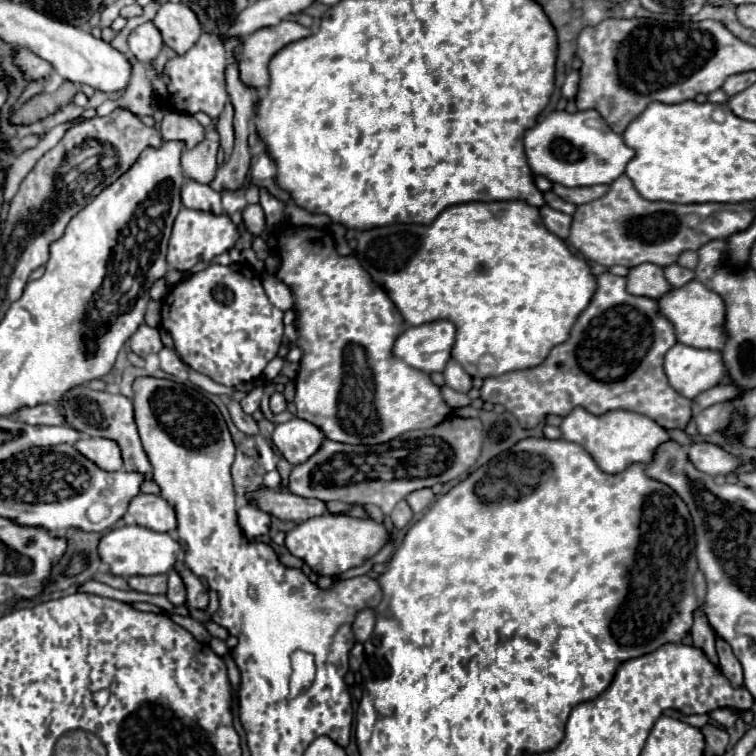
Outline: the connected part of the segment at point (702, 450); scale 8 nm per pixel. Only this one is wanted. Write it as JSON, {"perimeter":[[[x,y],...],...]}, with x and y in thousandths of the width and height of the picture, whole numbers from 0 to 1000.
{"perimeter":[[[917,586],[911,607],[925,623],[938,628],[962,628],[975,618],[975,607],[943,586]]]}

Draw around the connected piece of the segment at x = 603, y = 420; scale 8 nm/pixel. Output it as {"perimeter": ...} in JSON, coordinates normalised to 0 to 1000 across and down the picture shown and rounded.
{"perimeter":[[[761,538],[750,552],[745,552],[745,560],[739,562],[739,567],[747,583],[771,589],[771,594],[776,594],[776,599],[787,607],[787,612],[800,626],[819,626],[835,612],[858,612],[864,607],[869,589],[885,581],[882,570],[874,562],[861,557],[856,549],[829,544],[829,541],[784,549],[784,546],[776,546],[771,538]]]}

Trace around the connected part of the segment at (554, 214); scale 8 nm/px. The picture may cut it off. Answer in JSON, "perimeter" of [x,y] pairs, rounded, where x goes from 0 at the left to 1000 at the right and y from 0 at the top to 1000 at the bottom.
{"perimeter":[[[718,271],[713,279],[716,279],[716,290],[718,290],[721,300],[731,311],[737,311],[739,316],[747,319],[753,313],[753,303],[755,303],[755,284],[747,284],[737,276],[729,276],[726,271]]]}

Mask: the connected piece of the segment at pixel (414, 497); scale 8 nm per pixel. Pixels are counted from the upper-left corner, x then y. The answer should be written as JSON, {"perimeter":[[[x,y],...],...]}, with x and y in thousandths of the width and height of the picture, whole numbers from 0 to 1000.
{"perimeter":[[[554,647],[554,649],[541,652],[541,655],[536,657],[536,663],[538,663],[541,671],[546,673],[546,679],[560,679],[560,676],[573,665],[573,660],[575,660],[575,655],[573,655],[570,647]]]}

